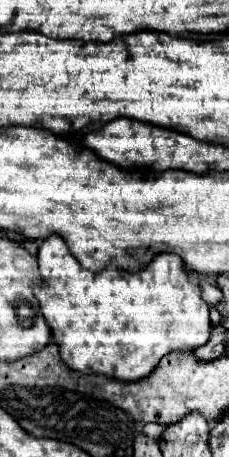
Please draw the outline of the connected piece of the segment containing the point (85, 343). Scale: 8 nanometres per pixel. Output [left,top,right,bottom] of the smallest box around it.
[35,234,209,382]

